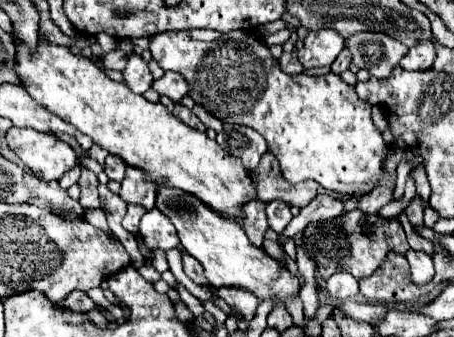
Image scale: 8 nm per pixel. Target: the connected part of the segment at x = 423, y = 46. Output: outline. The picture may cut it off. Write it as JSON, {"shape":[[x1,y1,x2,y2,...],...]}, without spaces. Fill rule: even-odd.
{"shape":[[419,42,417,46,409,48,405,58,401,58,401,68,403,70,427,70,433,66,435,60,435,48,431,42]]}

